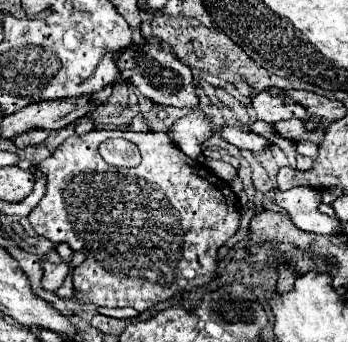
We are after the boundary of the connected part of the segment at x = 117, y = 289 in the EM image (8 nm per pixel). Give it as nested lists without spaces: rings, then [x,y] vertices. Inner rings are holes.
[[[91,130],[85,136],[71,136],[51,154],[51,158],[47,158],[47,160],[43,160],[39,164],[39,170],[45,174],[47,186],[45,186],[45,196],[33,208],[33,212],[29,214],[29,222],[31,222],[33,230],[39,236],[43,236],[43,238],[47,238],[51,242],[67,242],[73,252],[83,252],[85,254],[85,260],[81,262],[81,266],[77,266],[73,270],[73,284],[75,284],[73,298],[79,300],[79,302],[85,302],[85,304],[91,302],[95,306],[111,306],[111,308],[131,306],[131,308],[135,308],[139,312],[145,312],[145,310],[153,308],[155,304],[173,298],[175,294],[191,292],[191,290],[195,290],[195,288],[199,288],[203,284],[209,284],[215,278],[215,274],[217,274],[217,250],[237,232],[237,226],[239,226],[241,214],[237,210],[235,192],[227,184],[223,184],[221,178],[217,178],[215,174],[207,172],[207,168],[201,162],[181,154],[181,150],[177,150],[177,146],[173,146],[173,140],[165,132],[133,134],[133,132],[121,132],[121,130]],[[112,137],[124,138],[137,145],[142,156],[141,164],[137,168],[117,168],[117,166],[107,164],[101,158],[98,150],[99,145]]]

